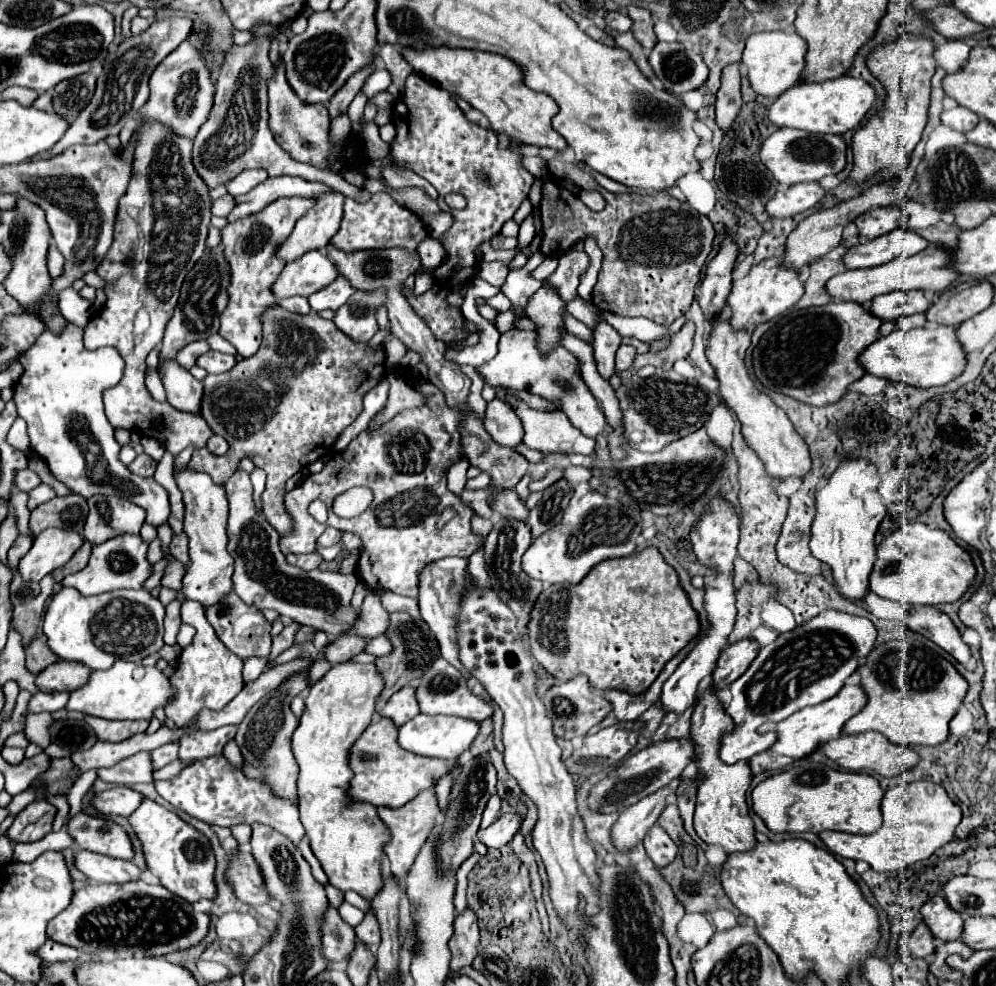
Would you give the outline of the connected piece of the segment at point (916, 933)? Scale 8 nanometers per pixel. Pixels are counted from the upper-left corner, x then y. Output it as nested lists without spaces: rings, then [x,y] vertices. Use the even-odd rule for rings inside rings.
[[[920,923],[908,937],[904,937],[904,951],[910,953],[912,957],[916,959],[924,959],[924,957],[930,957],[934,951],[936,951],[936,945],[934,945],[934,935],[932,931]]]

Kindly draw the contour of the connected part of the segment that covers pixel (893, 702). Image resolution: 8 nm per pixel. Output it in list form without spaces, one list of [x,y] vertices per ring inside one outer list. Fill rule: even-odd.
[[[916,639],[876,645],[856,673],[860,675],[860,687],[868,701],[844,723],[842,733],[856,735],[878,731],[902,747],[938,745],[946,741],[948,723],[958,713],[968,691],[966,679],[954,669],[954,665]]]

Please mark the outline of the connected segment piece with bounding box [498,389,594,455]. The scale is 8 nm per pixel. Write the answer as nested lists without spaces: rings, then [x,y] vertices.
[[[498,389],[498,397],[514,405],[526,431],[522,443],[526,443],[530,449],[536,449],[542,453],[584,453],[584,455],[594,453],[594,439],[578,433],[578,429],[570,425],[568,417],[562,411],[542,413],[542,411],[530,409],[528,405],[514,401],[514,397],[506,397],[502,389]]]

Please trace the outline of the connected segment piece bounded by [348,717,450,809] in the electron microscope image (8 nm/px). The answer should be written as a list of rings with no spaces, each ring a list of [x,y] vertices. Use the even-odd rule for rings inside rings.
[[[378,719],[368,725],[368,729],[354,741],[350,747],[348,765],[354,773],[348,787],[348,801],[352,803],[370,803],[374,807],[402,807],[410,799],[414,799],[420,791],[430,789],[434,777],[450,769],[450,761],[438,761],[430,757],[418,757],[414,753],[406,753],[396,743],[396,725],[390,719]]]

